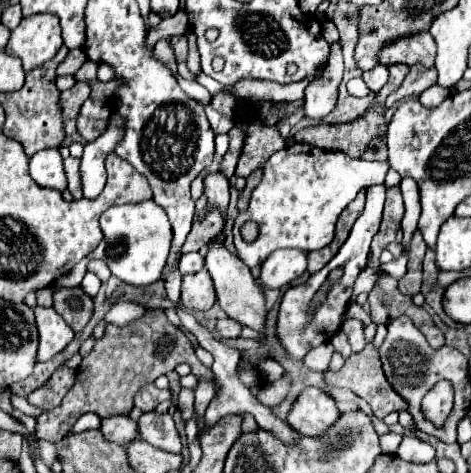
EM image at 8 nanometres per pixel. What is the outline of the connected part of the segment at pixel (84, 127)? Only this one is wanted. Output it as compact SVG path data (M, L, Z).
M78 116L78 132L86 142L96 140L106 130L106 120L90 120L84 116Z

